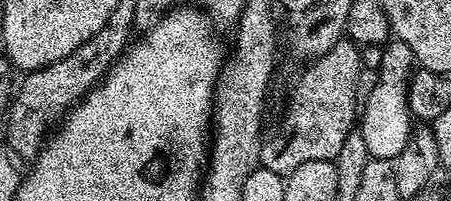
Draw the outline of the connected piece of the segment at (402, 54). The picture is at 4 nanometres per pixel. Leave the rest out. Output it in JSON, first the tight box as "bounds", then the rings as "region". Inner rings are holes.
{"bounds":[359,37,414,160],"region":[[[396,37],[385,43],[377,75],[379,83],[368,93],[366,101],[364,98],[359,115],[359,131],[366,140],[370,156],[376,160],[396,160],[407,145],[413,128],[407,86],[414,67],[414,53],[407,43]]]}

